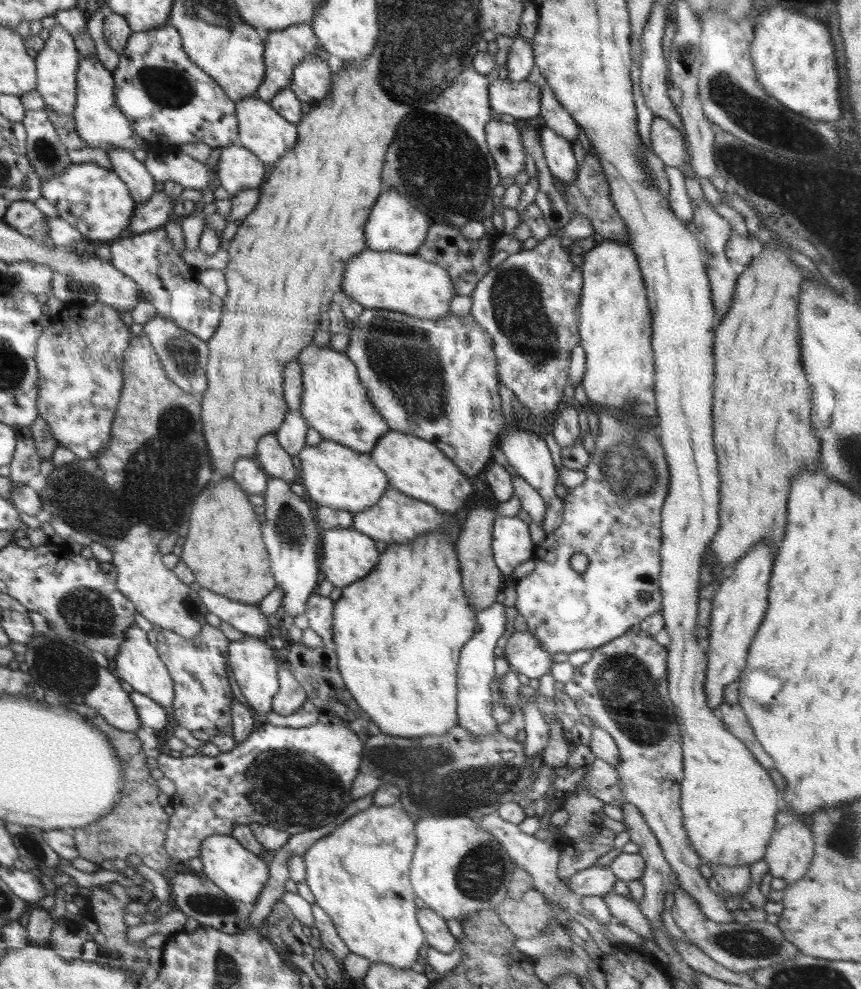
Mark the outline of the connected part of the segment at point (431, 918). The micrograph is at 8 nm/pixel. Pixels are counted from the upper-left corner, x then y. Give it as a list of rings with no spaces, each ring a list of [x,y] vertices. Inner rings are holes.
[[[427,906],[422,909],[419,908],[417,910],[417,921],[420,928],[424,931],[427,947],[435,948],[446,954],[454,950],[458,941],[449,931],[446,920],[437,912]]]

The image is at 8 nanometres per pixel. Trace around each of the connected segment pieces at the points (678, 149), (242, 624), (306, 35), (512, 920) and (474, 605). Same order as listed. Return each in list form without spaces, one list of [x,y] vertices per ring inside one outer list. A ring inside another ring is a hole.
[[[654,117],[651,123],[650,144],[652,151],[664,162],[664,165],[682,169],[688,160],[689,150],[684,142],[683,132],[669,120]]]
[[[202,588],[197,593],[209,612],[246,636],[263,638],[269,628],[275,624],[273,619],[266,619],[262,615],[258,603],[244,604]]]
[[[295,24],[284,30],[268,30],[263,32],[263,37],[266,40],[264,51],[266,72],[262,84],[259,84],[258,90],[255,92],[255,96],[270,103],[283,88],[290,86],[294,67],[305,56],[312,54],[313,51],[315,53],[318,40],[310,24]]]
[[[535,888],[526,891],[519,900],[506,898],[495,911],[503,924],[519,939],[541,934],[553,916],[553,908],[546,905],[541,892]]]
[[[478,504],[467,514],[467,519],[459,531],[455,542],[456,554],[459,557],[459,565],[462,579],[462,588],[469,600],[470,608],[474,612],[480,612],[496,602],[498,592],[502,590],[506,580],[500,569],[496,566],[491,549],[493,522],[495,521],[495,508],[486,504]]]

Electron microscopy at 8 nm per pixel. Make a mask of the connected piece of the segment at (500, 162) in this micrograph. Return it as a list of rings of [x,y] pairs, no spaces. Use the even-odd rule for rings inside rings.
[[[492,119],[485,126],[485,133],[498,175],[502,180],[516,177],[524,169],[526,160],[516,124]]]

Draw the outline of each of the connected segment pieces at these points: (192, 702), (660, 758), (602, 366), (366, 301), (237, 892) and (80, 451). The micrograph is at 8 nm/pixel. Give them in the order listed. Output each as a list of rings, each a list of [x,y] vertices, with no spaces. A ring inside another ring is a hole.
[[[208,623],[194,639],[184,638],[167,629],[157,629],[159,658],[173,681],[173,712],[176,724],[188,730],[203,730],[208,736],[232,735],[231,705],[234,702],[228,675],[230,641],[219,628]]]
[[[630,633],[624,634],[623,636],[618,636],[618,638],[612,640],[612,642],[604,644],[602,647],[592,650],[592,658],[590,662],[584,664],[580,667],[576,667],[573,672],[572,679],[565,684],[566,695],[572,698],[575,702],[576,708],[579,710],[581,716],[588,716],[590,720],[593,720],[593,724],[599,726],[602,730],[605,730],[612,738],[615,740],[617,747],[619,748],[618,754],[618,765],[610,767],[605,762],[596,762],[591,768],[587,770],[579,782],[575,785],[585,786],[585,790],[592,796],[599,798],[603,803],[620,805],[622,801],[631,802],[635,807],[639,808],[639,811],[643,814],[647,825],[650,830],[653,831],[654,836],[657,838],[658,844],[661,846],[663,855],[665,856],[666,862],[671,866],[675,878],[679,885],[688,892],[688,895],[694,898],[694,901],[700,907],[702,914],[705,916],[706,920],[710,919],[718,924],[734,924],[735,920],[732,916],[731,910],[728,910],[725,905],[725,900],[718,894],[715,894],[710,887],[708,887],[707,880],[700,874],[701,858],[698,853],[694,850],[693,846],[690,846],[688,835],[683,827],[683,812],[680,808],[681,803],[681,782],[683,779],[683,751],[682,751],[682,737],[680,734],[679,724],[675,715],[674,703],[670,701],[668,696],[668,680],[667,680],[667,666],[666,666],[666,649],[660,646],[656,639],[650,638],[650,636],[643,634]]]
[[[598,238],[597,244],[585,254],[580,268],[584,286],[579,296],[578,330],[586,356],[586,372],[581,380],[586,396],[590,402],[596,402],[604,408],[616,408],[636,418],[652,418],[657,415],[655,366],[651,347],[653,320],[637,256],[628,243]]]
[[[364,249],[353,256],[342,273],[340,294],[360,303],[364,309],[400,311],[418,318],[438,320],[449,314],[453,297],[448,271],[416,254]]]
[[[214,834],[205,838],[199,847],[199,857],[203,864],[203,871],[216,886],[222,889],[228,897],[244,903],[255,904],[269,879],[269,867],[261,856],[244,848],[232,835]]]
[[[98,299],[94,304],[83,308],[65,307],[50,325],[45,328],[42,340],[38,340],[38,368],[40,369],[40,388],[37,412],[48,423],[57,444],[67,446],[75,458],[82,460],[104,454],[111,439],[112,422],[116,412],[121,390],[123,389],[123,356],[133,336],[129,327],[120,319],[116,307]]]

